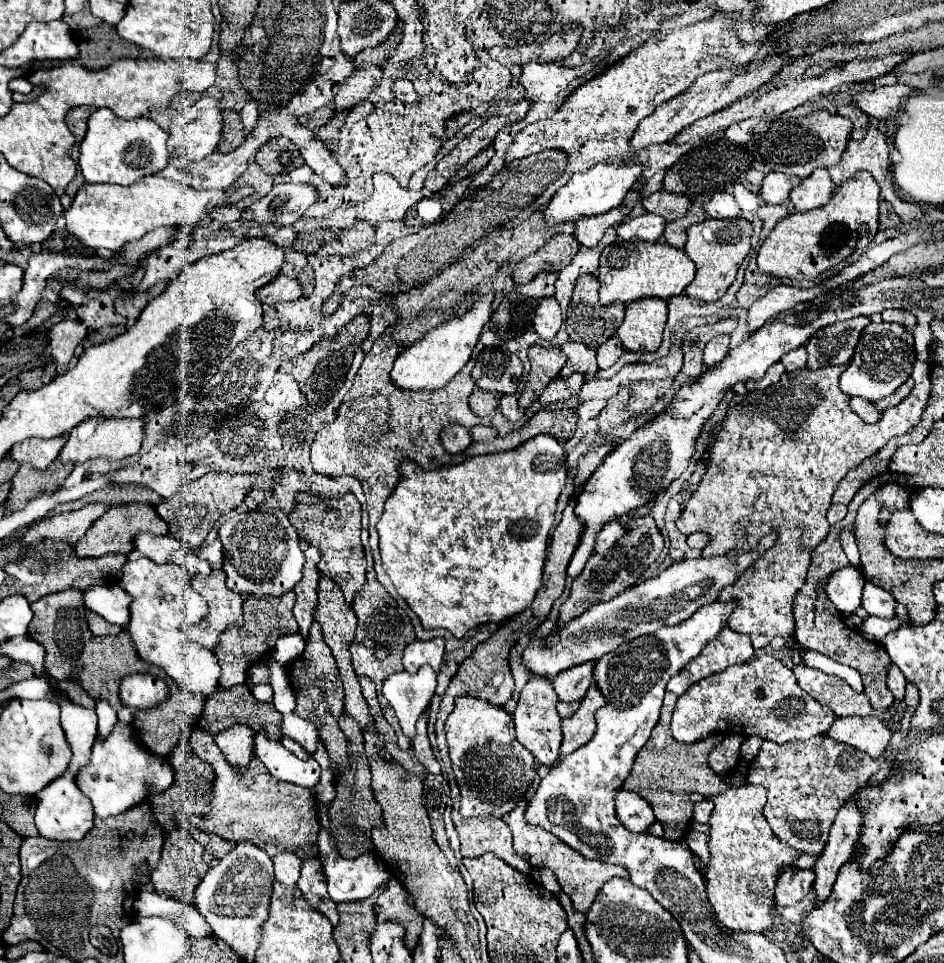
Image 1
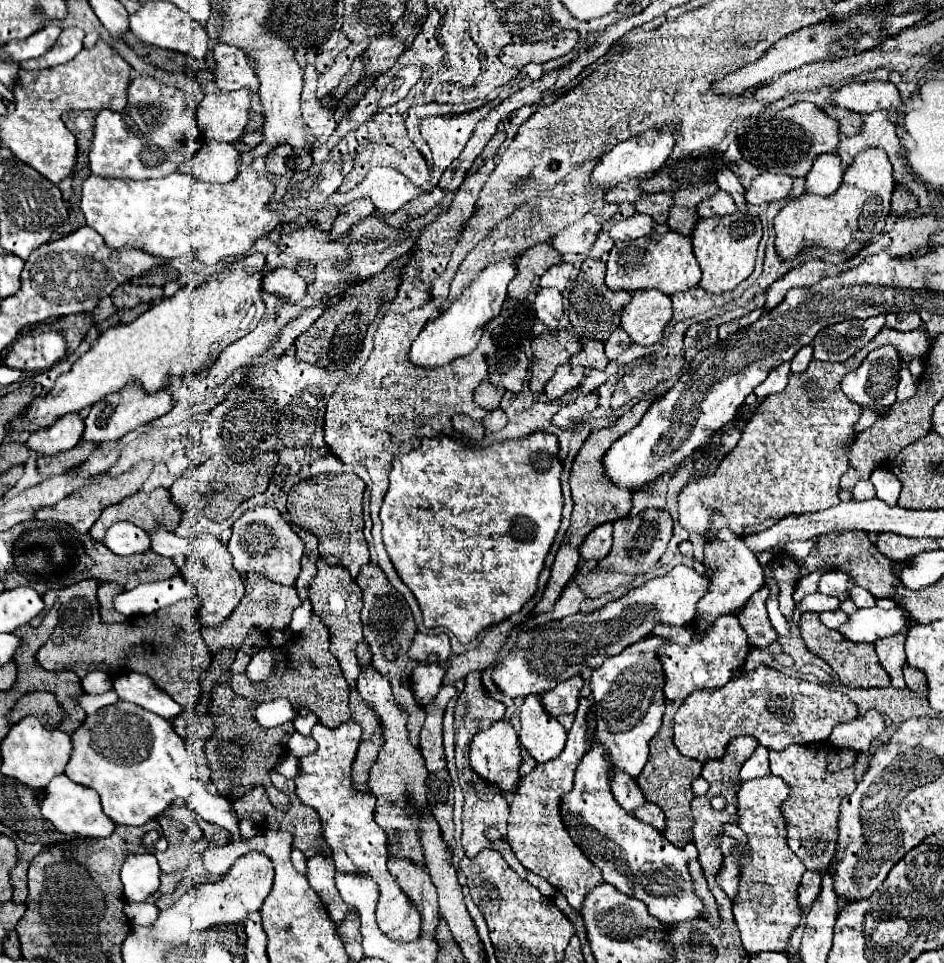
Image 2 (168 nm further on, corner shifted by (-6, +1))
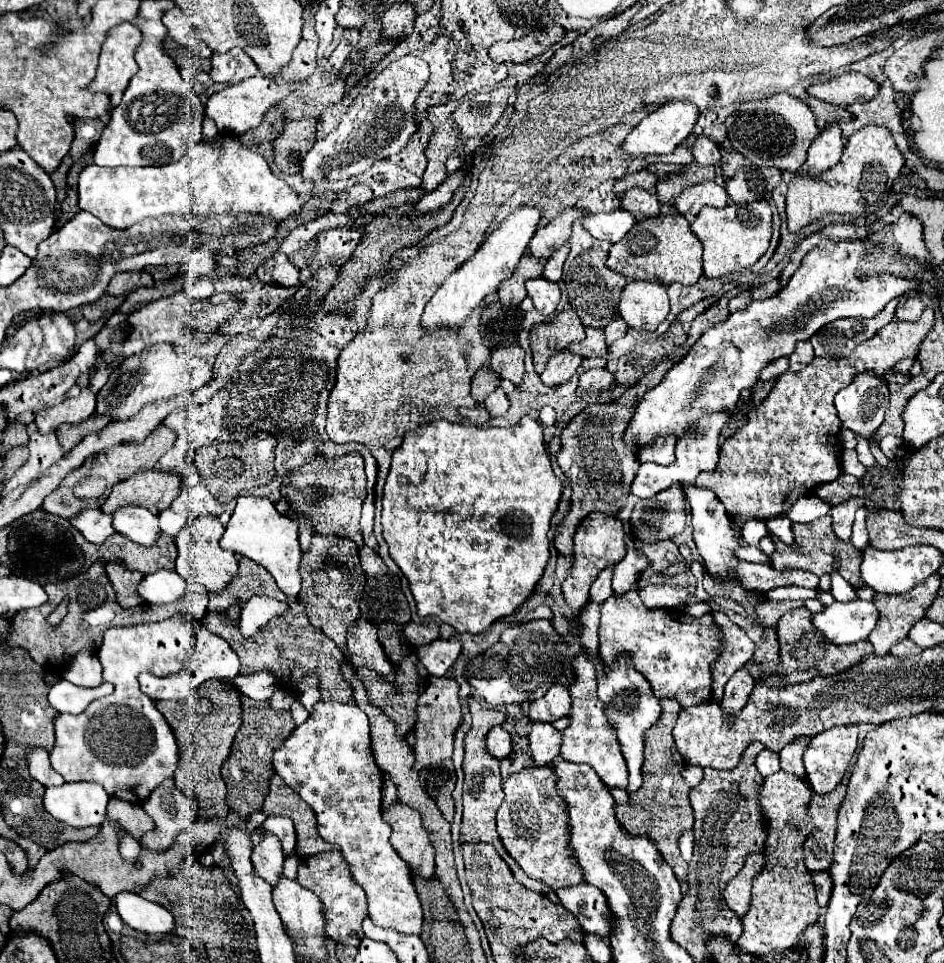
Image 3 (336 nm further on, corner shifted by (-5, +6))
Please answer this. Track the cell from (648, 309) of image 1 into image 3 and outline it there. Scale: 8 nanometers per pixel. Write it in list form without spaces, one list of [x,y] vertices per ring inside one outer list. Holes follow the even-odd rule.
[[[629,282],[621,292],[619,314],[629,328],[655,332],[667,318],[667,288],[651,282]]]

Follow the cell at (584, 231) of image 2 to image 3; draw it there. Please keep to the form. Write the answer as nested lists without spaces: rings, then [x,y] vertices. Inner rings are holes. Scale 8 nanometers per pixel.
[[[583,208],[563,210],[553,222],[549,222],[547,226],[543,226],[535,232],[535,238],[531,238],[529,252],[539,260],[547,260],[559,246],[569,242],[573,222],[583,218],[585,214],[587,214],[587,210],[583,210]]]

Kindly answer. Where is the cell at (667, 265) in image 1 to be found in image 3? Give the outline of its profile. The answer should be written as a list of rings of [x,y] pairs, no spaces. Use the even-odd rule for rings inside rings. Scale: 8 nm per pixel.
[[[667,214],[637,222],[627,236],[615,242],[609,250],[607,268],[623,274],[627,280],[645,280],[661,286],[673,282],[695,284],[703,274],[701,268],[701,242],[689,230],[689,222],[681,214]]]

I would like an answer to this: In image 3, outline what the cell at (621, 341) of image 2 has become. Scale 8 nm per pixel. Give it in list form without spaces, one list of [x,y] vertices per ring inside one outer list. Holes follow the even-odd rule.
[[[617,318],[615,322],[611,322],[611,324],[605,328],[605,334],[607,334],[607,344],[611,346],[615,340],[623,338],[623,336],[625,336],[625,332],[627,332],[627,324],[625,324],[621,318]]]

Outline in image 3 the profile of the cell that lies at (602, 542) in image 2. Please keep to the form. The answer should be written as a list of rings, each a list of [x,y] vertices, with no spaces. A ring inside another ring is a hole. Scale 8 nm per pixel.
[[[589,514],[581,526],[577,528],[575,536],[573,536],[573,568],[571,574],[565,578],[563,582],[563,594],[565,600],[569,602],[571,610],[579,610],[581,606],[587,604],[589,598],[589,586],[593,584],[593,580],[597,578],[597,574],[607,568],[609,564],[617,564],[623,554],[625,554],[625,532],[623,532],[623,524],[619,518],[609,516],[609,514]]]

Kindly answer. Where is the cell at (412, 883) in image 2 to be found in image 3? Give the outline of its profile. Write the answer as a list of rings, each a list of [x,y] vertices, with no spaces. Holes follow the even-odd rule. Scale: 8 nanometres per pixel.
[[[401,802],[383,812],[383,822],[391,826],[391,846],[407,862],[411,874],[429,880],[435,872],[433,846],[421,824],[421,814]]]

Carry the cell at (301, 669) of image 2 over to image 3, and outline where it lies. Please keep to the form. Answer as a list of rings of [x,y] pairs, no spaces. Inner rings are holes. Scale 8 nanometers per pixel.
[[[297,600],[285,610],[281,616],[275,616],[255,638],[243,638],[237,626],[231,626],[225,622],[225,616],[215,616],[215,614],[205,614],[203,616],[203,626],[207,626],[213,634],[225,638],[231,648],[239,654],[241,658],[241,676],[255,674],[261,670],[267,670],[279,678],[279,688],[287,690],[289,694],[295,696],[295,690],[299,688],[299,682],[307,674],[315,674],[319,680],[319,692],[323,700],[335,700],[335,702],[349,702],[351,700],[351,686],[343,682],[343,662],[347,662],[347,656],[343,650],[335,646],[319,628],[309,624],[309,618],[305,614],[303,600]]]

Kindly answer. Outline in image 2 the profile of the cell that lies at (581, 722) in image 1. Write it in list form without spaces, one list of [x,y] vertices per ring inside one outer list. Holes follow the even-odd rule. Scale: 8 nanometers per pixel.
[[[580,699],[580,705],[576,709],[576,719],[568,733],[564,751],[556,759],[552,759],[544,765],[538,765],[532,773],[520,777],[518,787],[512,793],[508,833],[506,833],[506,841],[510,843],[516,859],[528,871],[546,879],[550,885],[554,885],[568,899],[568,903],[574,909],[578,909],[582,905],[584,895],[588,895],[588,891],[592,887],[602,883],[600,869],[594,867],[594,863],[588,861],[586,855],[570,839],[566,827],[562,823],[562,815],[560,815],[562,795],[572,791],[574,771],[576,771],[580,759],[584,757],[584,753],[590,749],[588,735],[584,735],[584,719],[588,717],[590,707],[592,707],[590,699]]]

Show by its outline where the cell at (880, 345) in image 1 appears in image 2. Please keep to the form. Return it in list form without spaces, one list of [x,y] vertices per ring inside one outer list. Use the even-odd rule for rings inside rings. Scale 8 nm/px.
[[[880,347],[868,353],[864,363],[842,379],[840,389],[860,407],[872,407],[876,411],[892,407],[896,401],[900,365],[894,347]]]

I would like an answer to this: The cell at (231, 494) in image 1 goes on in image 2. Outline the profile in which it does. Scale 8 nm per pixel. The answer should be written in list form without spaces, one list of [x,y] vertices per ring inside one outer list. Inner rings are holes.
[[[264,451],[264,455],[258,455],[256,459],[250,459],[244,463],[240,463],[236,459],[228,459],[228,455],[214,455],[206,463],[184,471],[184,475],[170,487],[172,501],[182,511],[192,509],[194,513],[204,513],[206,517],[210,517],[210,511],[216,507],[220,521],[224,521],[232,515],[232,511],[242,501],[246,501],[248,497],[252,497],[256,493],[264,493],[268,489],[276,463],[278,463],[276,451]]]

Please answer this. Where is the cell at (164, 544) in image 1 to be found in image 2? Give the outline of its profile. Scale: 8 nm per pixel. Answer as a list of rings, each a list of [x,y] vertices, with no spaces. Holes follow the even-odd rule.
[[[118,521],[106,531],[104,545],[116,555],[134,555],[138,551],[148,551],[148,535],[134,523]]]

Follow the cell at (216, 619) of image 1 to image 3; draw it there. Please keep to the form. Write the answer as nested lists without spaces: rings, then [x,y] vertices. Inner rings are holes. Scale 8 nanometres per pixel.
[[[199,516],[199,518],[191,520],[175,539],[178,552],[176,572],[181,574],[185,580],[203,584],[211,594],[221,594],[223,588],[227,588],[227,582],[231,582],[231,578],[235,578],[235,574],[237,574],[237,558],[235,558],[235,554],[225,552],[219,546],[223,530],[225,528],[217,518]]]

